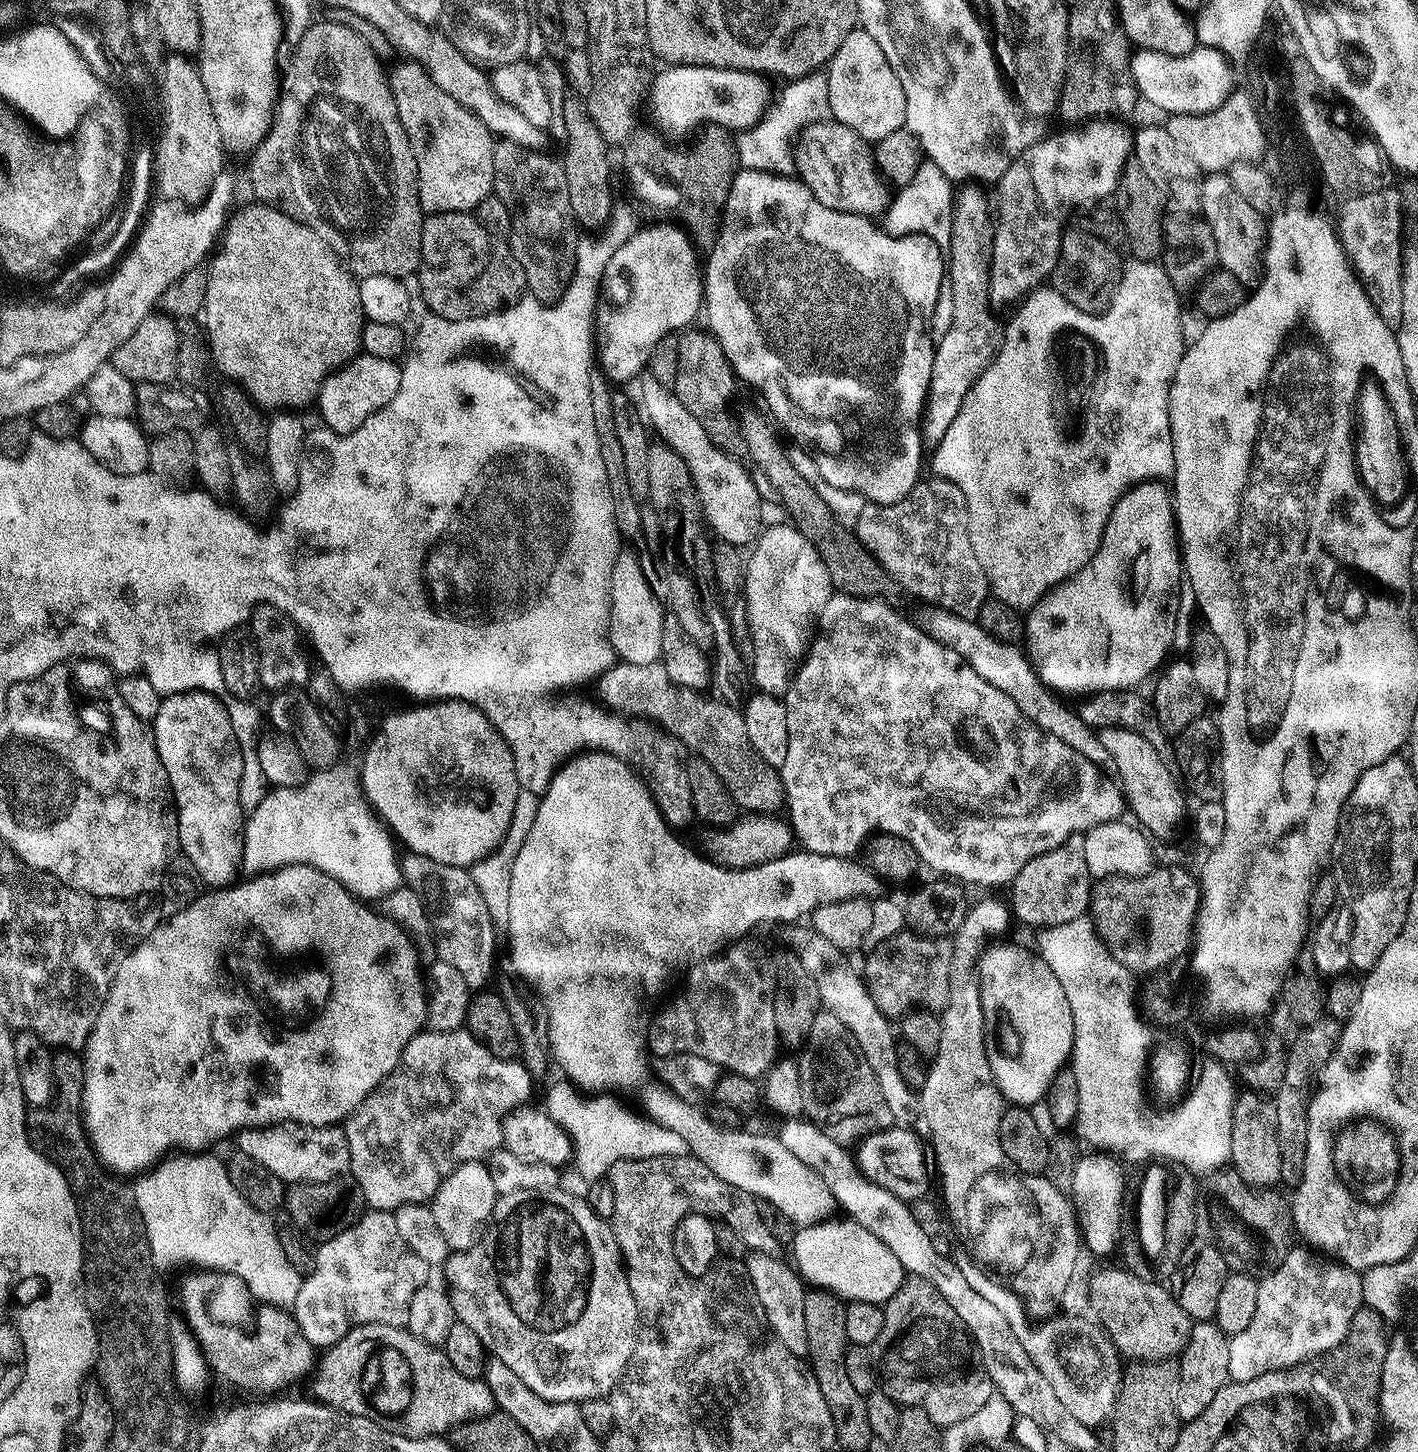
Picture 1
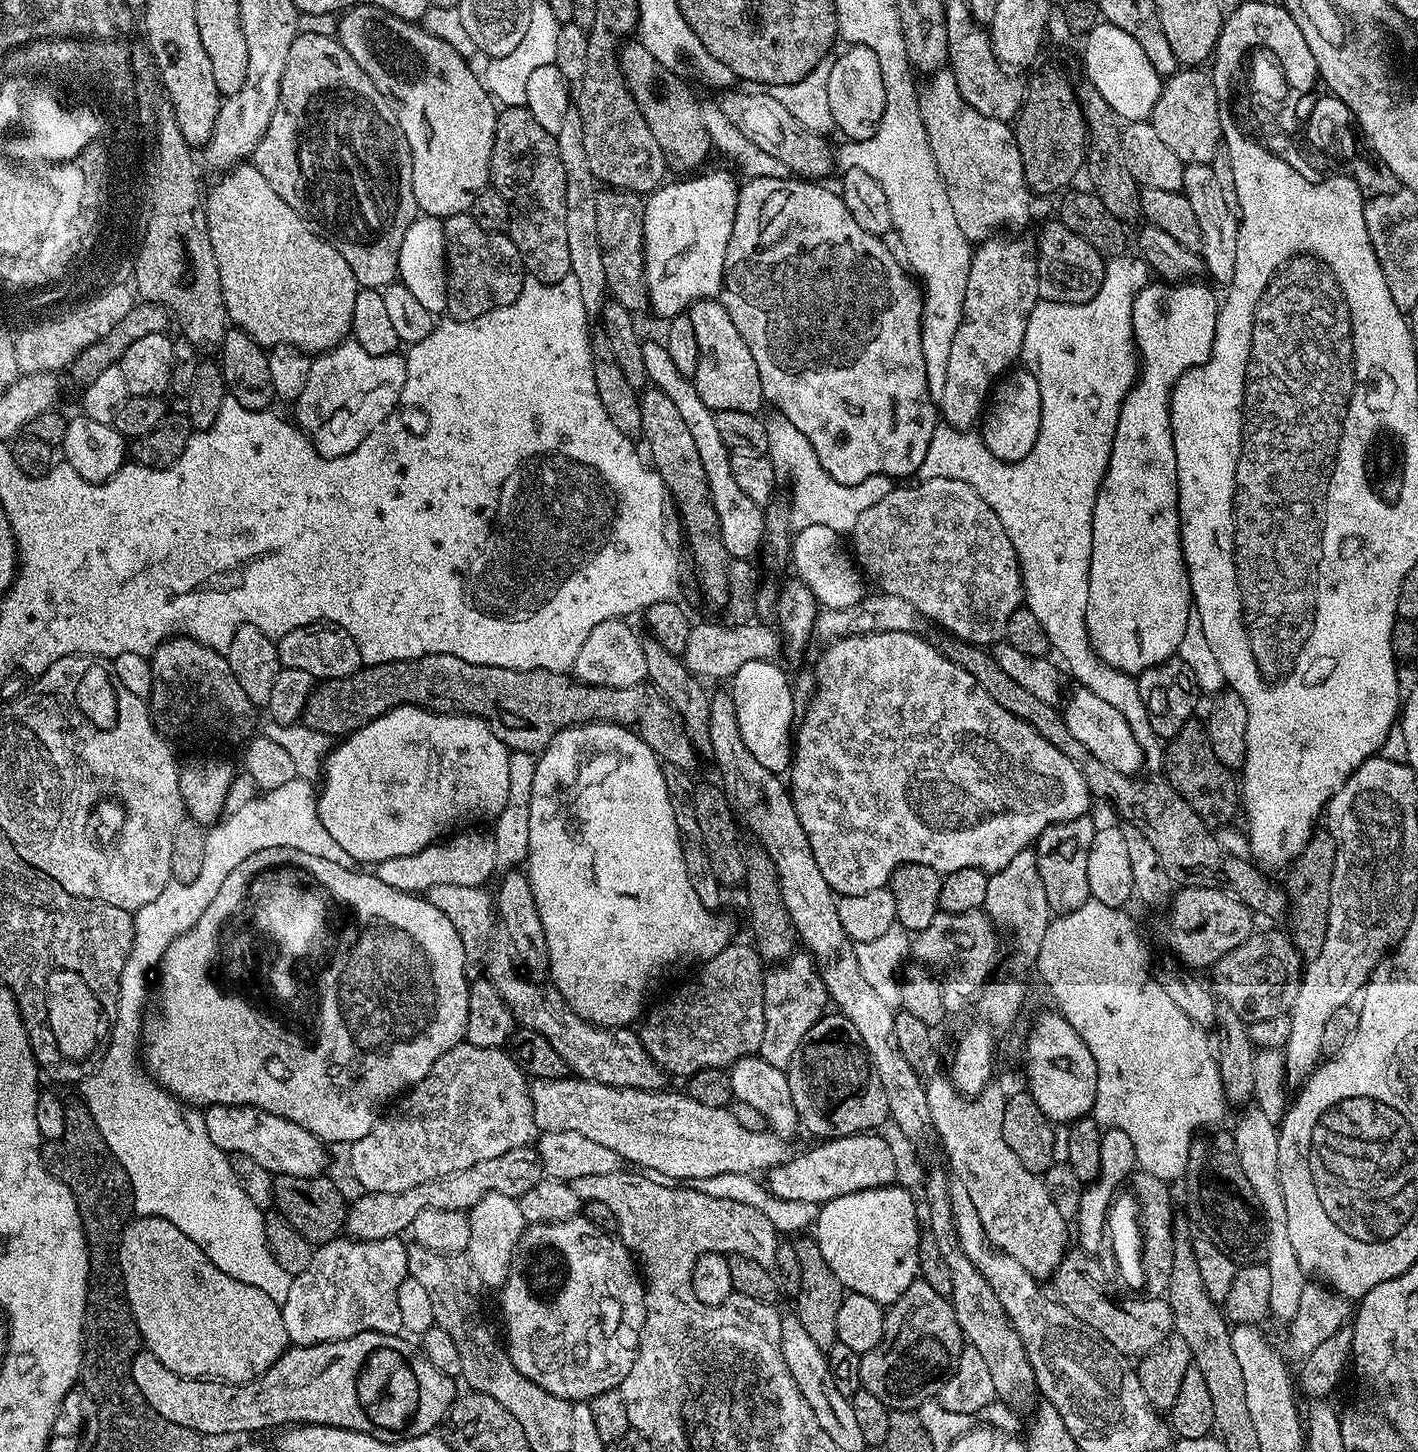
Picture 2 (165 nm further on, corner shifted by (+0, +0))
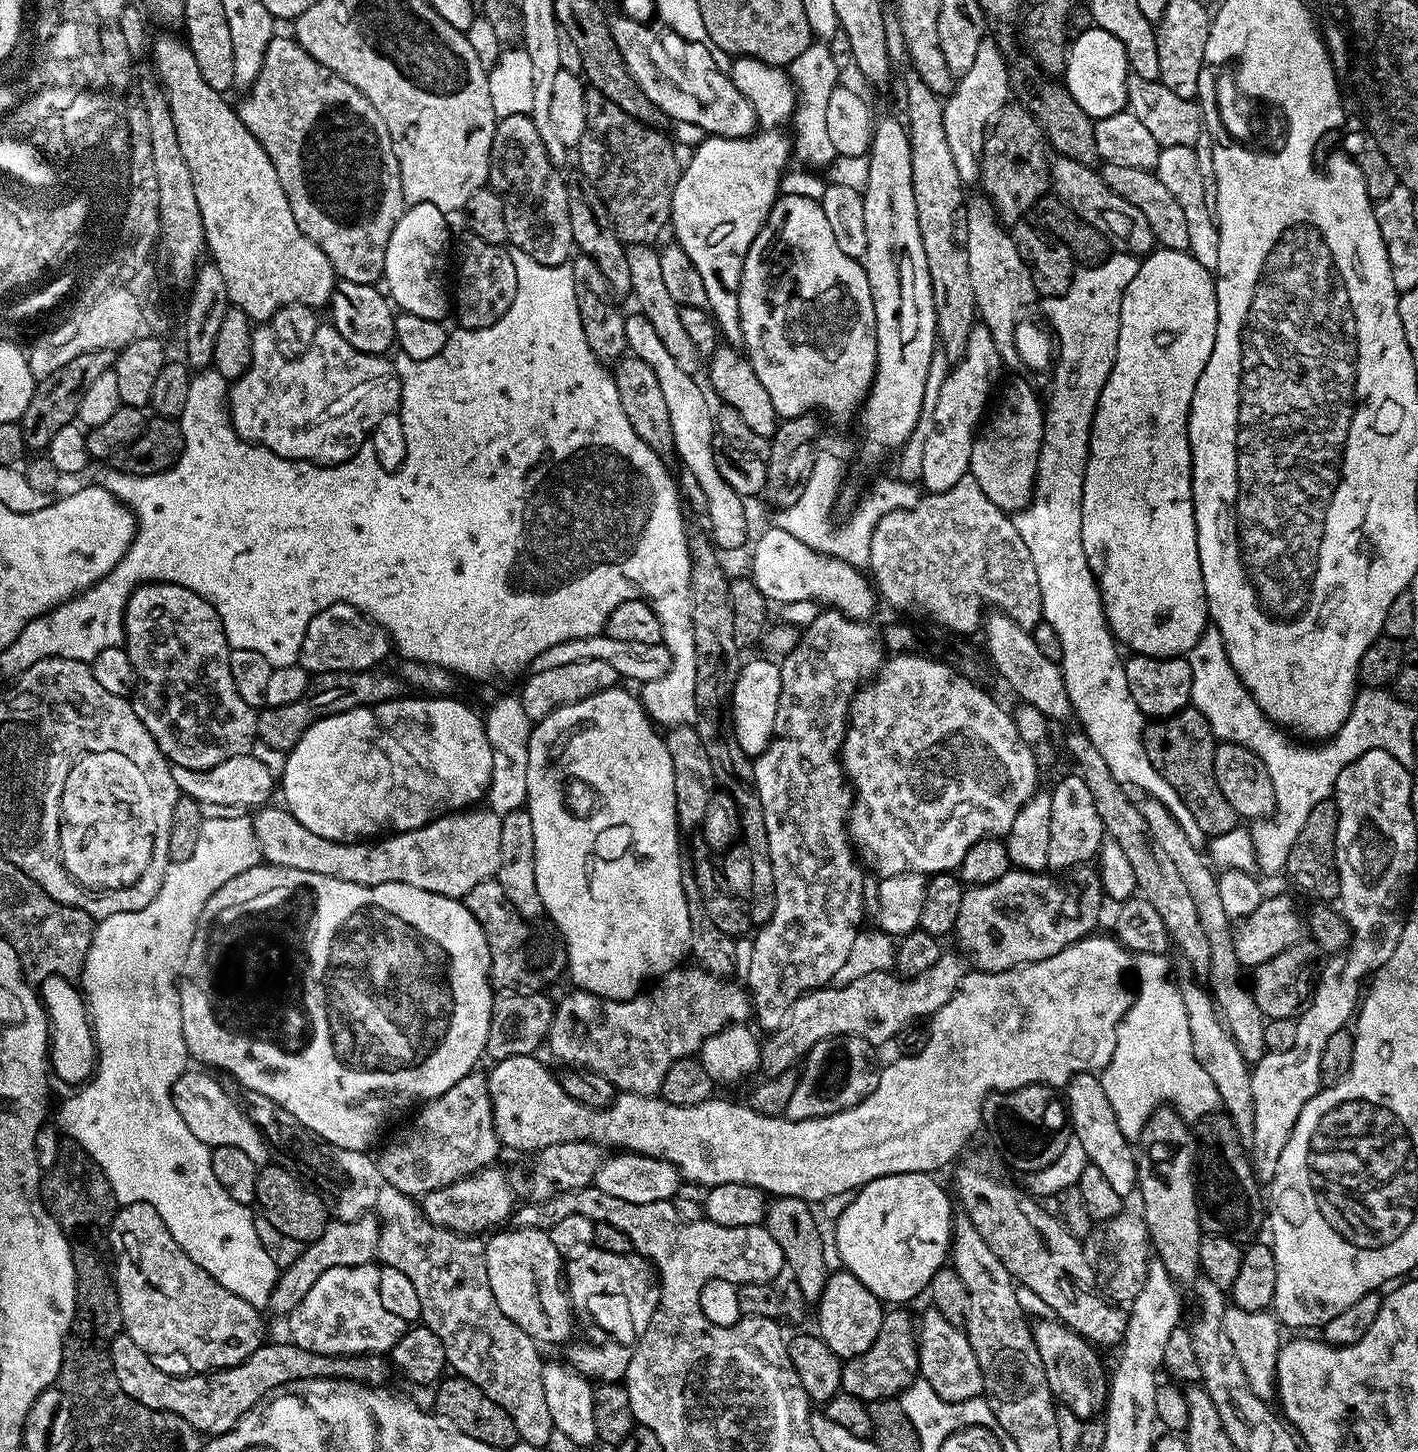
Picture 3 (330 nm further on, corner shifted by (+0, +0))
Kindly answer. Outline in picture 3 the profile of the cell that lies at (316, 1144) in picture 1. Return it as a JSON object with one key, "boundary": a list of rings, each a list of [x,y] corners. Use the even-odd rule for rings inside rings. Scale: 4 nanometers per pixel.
{"boundary":[[[185,1070],[176,1079],[172,1087],[172,1101],[182,1114],[182,1122],[190,1126],[190,1134],[198,1138],[198,1142],[208,1145],[214,1149],[218,1146],[234,1146],[237,1150],[242,1150],[258,1166],[269,1163],[270,1149],[267,1140],[260,1132],[260,1127],[250,1119],[247,1111],[239,1103],[232,1101],[232,1096],[215,1080],[215,1075],[204,1072],[192,1072]],[[212,1075],[212,1076],[207,1076]]]}

